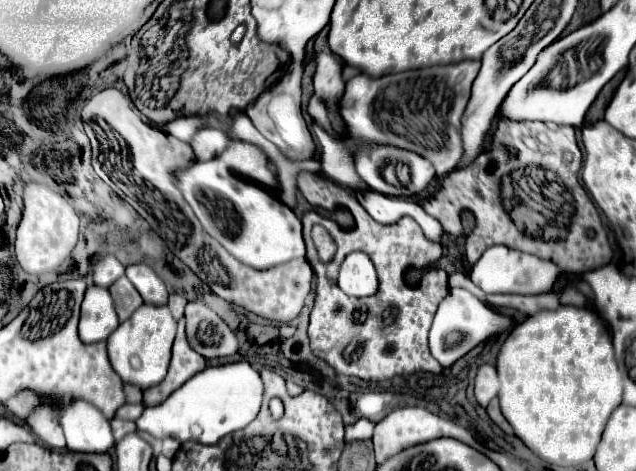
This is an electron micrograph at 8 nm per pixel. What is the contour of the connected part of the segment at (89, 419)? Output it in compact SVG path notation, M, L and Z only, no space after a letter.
M72 401L60 409L58 423L62 425L64 437L66 437L66 447L70 451L80 451L80 453L106 453L114 445L114 437L110 431L110 421L104 417L100 409L94 409L86 401Z

